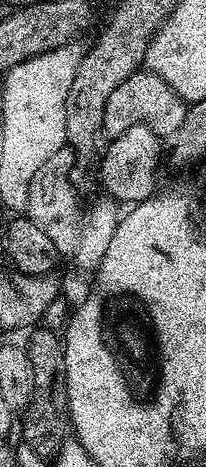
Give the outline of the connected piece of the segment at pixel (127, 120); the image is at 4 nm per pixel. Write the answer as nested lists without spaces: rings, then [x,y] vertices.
[[[138,70],[129,75],[109,94],[102,116],[103,135],[112,140],[133,125],[144,125],[161,138],[171,137],[183,124],[188,105],[175,89],[148,70]]]

